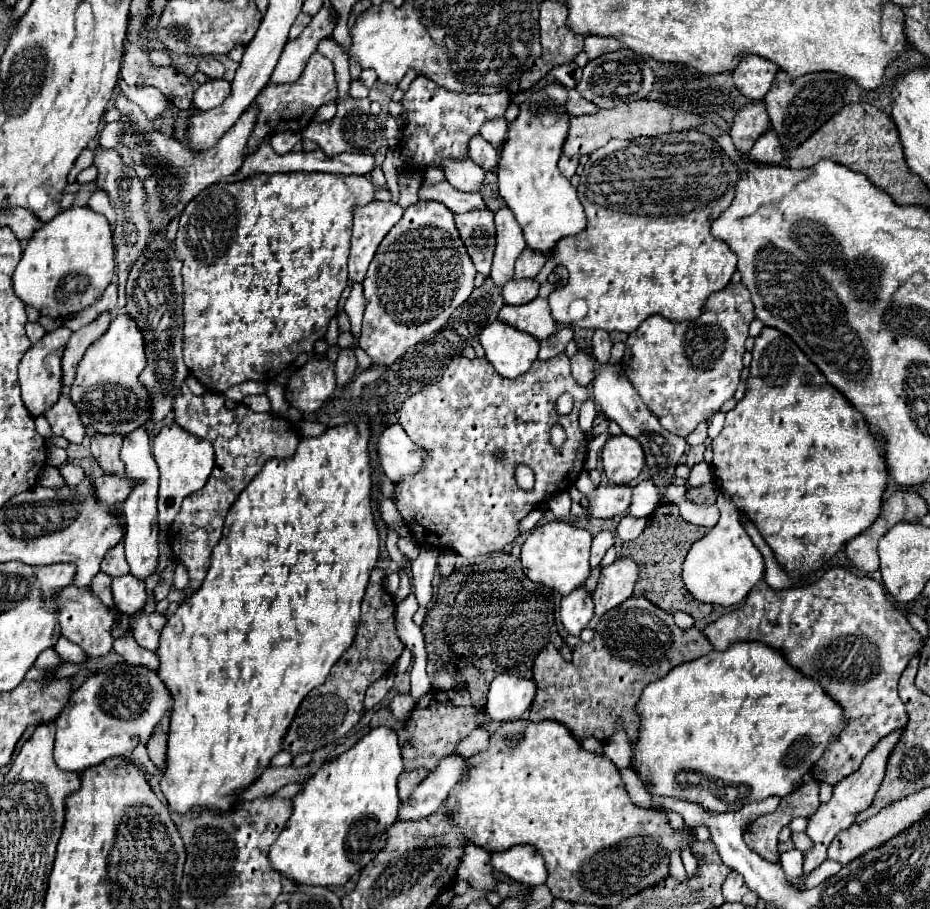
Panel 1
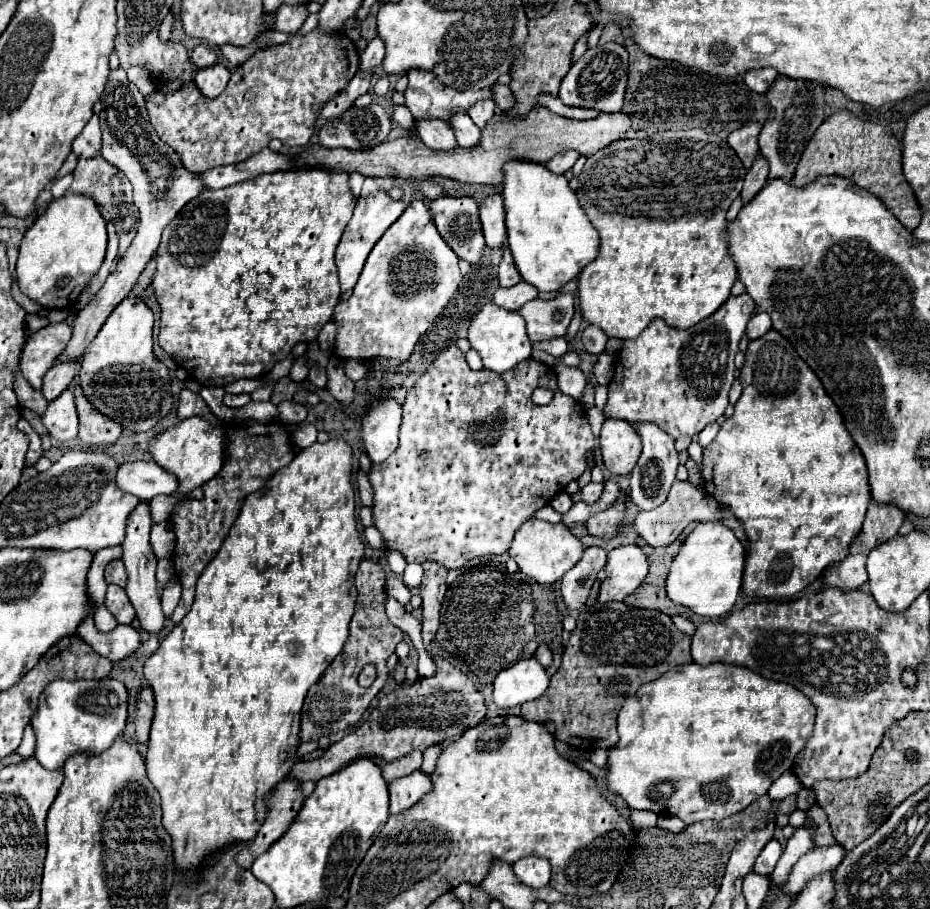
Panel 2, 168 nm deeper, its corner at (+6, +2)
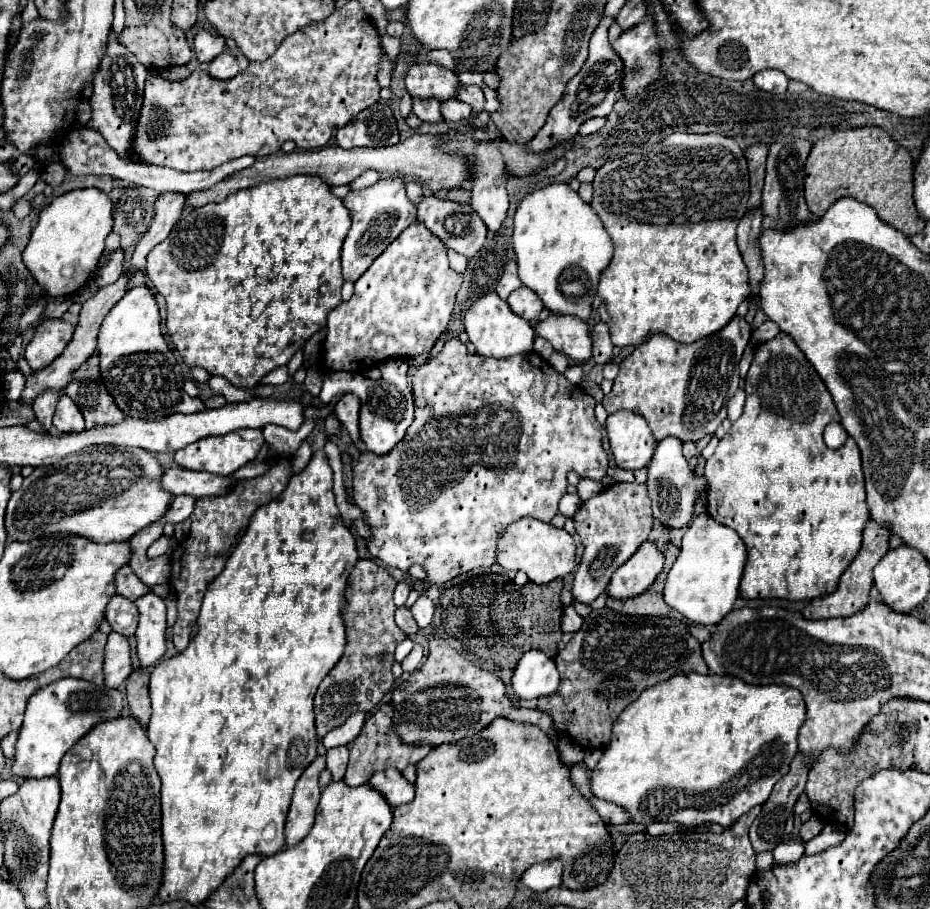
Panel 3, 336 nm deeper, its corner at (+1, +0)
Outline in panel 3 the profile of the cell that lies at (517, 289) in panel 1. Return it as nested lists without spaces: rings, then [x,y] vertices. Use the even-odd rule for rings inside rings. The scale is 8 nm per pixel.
[[[526,286],[514,290],[508,296],[508,306],[512,308],[514,314],[522,316],[524,320],[536,320],[538,314],[542,312],[542,308],[544,308],[544,304],[538,298],[538,294],[532,294],[532,290],[526,288]]]

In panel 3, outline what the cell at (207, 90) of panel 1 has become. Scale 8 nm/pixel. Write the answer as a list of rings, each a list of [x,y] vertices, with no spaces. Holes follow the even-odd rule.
[[[224,52],[222,56],[214,58],[210,62],[210,68],[208,68],[208,74],[216,80],[230,80],[238,74],[238,64],[236,64],[236,58],[230,54],[230,52]]]

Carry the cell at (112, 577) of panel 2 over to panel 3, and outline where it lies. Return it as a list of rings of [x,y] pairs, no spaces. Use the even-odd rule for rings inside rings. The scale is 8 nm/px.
[[[122,566],[122,568],[116,572],[114,582],[116,582],[116,594],[126,596],[128,600],[136,600],[136,598],[140,598],[142,594],[150,592],[150,588],[148,588],[148,586],[144,588],[144,582],[142,582],[128,566]]]

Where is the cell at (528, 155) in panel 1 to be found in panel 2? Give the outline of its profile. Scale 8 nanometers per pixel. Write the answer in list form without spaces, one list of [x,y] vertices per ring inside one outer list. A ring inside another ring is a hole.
[[[509,160],[503,168],[503,176],[507,244],[523,282],[533,284],[541,292],[561,290],[567,282],[575,280],[593,258],[597,258],[597,230],[579,206],[567,178],[549,172],[543,164]]]

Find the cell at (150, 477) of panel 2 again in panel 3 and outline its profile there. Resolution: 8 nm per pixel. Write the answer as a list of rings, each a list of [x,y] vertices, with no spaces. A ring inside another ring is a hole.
[[[184,468],[164,470],[160,478],[160,488],[174,496],[202,498],[210,494],[224,494],[230,486],[228,478],[218,478],[206,472],[190,472]]]

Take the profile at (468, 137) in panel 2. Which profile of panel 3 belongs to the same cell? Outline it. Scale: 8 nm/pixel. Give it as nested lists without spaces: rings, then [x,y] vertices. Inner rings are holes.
[[[454,100],[454,102],[442,102],[442,116],[448,124],[460,124],[464,120],[468,120],[472,116],[472,110],[470,106],[466,106],[464,102],[460,100]]]

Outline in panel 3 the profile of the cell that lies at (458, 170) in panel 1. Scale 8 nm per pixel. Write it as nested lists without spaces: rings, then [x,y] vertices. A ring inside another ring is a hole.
[[[414,98],[412,108],[414,108],[414,114],[426,124],[440,124],[444,120],[440,114],[440,102],[418,102]]]

